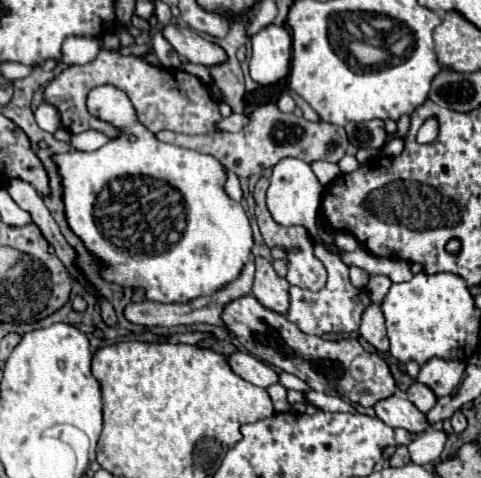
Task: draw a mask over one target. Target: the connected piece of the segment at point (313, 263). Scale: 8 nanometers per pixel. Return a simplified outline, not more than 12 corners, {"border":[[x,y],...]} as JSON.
{"border":[[264,179],[256,183],[256,219],[264,243],[288,251],[288,283],[318,291],[326,269],[304,227],[264,223]]}

